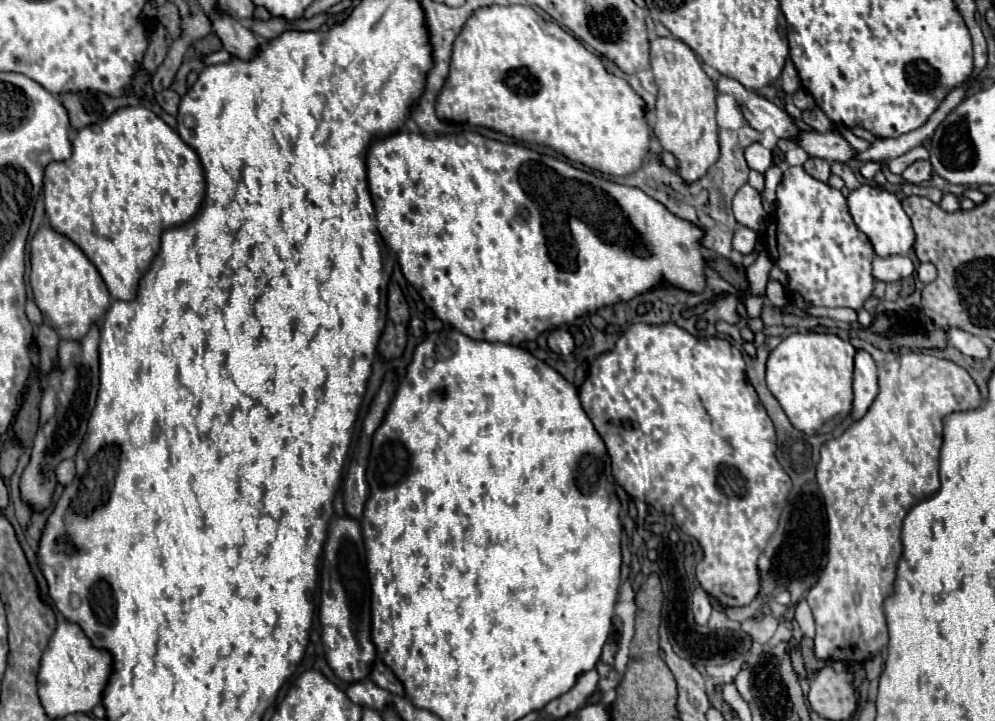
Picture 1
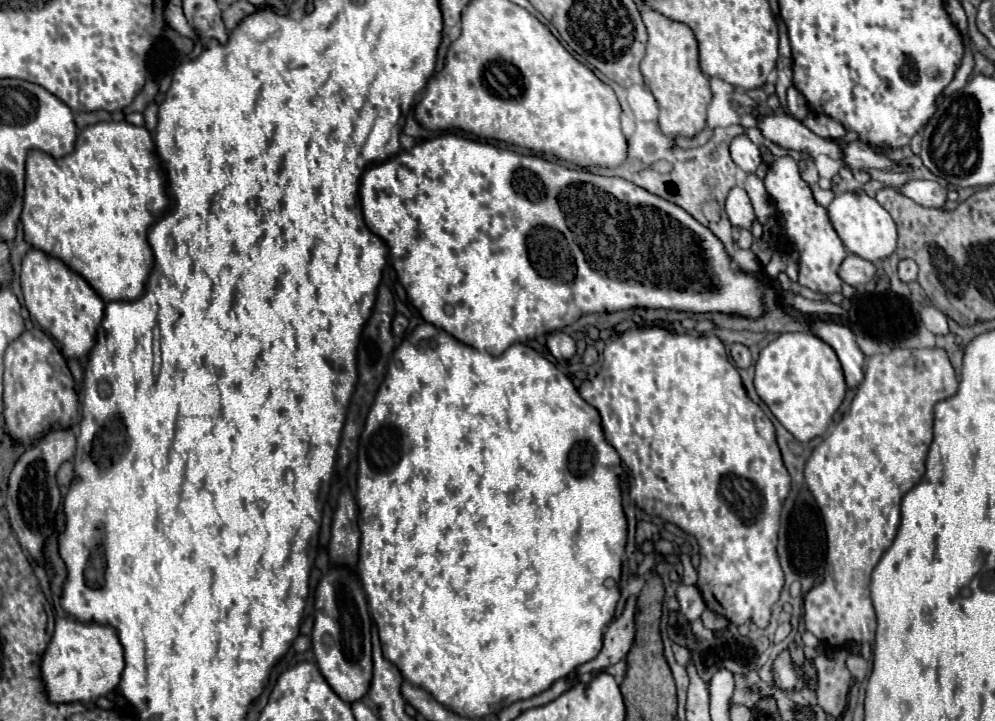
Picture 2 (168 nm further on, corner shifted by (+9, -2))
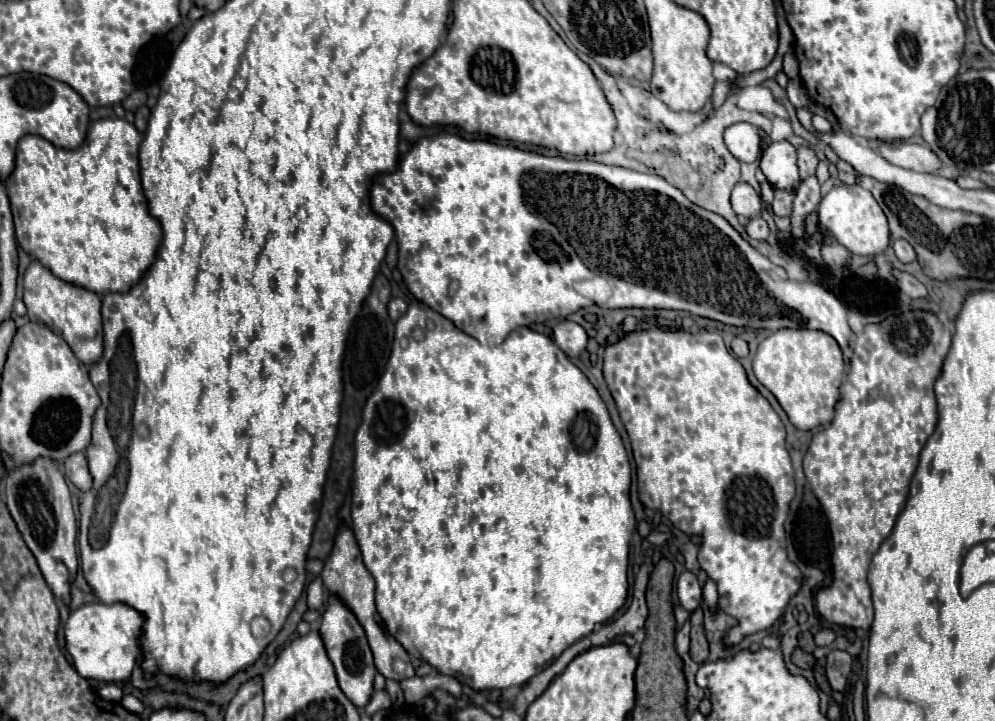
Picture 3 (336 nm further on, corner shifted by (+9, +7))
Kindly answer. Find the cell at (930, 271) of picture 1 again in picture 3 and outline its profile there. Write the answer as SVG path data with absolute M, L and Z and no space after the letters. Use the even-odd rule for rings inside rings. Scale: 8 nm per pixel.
M896 239L892 247L894 247L896 257L898 257L902 263L910 263L910 261L914 261L914 259L916 259L914 247L912 247L912 245L910 245L906 239Z

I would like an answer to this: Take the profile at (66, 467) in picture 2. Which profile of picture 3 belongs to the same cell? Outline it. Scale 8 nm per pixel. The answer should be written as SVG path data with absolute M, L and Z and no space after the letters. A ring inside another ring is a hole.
M76 453L70 455L64 463L64 473L68 475L68 479L76 485L76 489L80 493L92 489L92 475L88 469L88 461L86 461L86 453Z

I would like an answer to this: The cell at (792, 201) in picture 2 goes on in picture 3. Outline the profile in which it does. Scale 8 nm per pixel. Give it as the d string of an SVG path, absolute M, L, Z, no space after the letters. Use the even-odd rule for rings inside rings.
M790 141L772 143L762 153L760 169L774 189L796 189L800 185L796 149Z

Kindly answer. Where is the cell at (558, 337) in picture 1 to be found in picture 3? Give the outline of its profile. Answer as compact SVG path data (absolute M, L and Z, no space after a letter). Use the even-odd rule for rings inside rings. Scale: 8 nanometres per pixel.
M560 321L554 327L554 343L568 355L578 357L582 351L586 351L588 335L586 329L574 321Z

